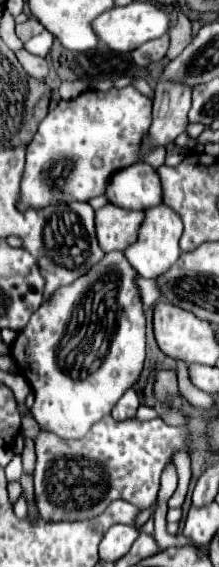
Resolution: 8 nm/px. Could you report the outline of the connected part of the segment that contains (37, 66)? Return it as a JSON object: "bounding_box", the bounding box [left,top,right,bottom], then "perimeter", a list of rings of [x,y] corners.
{"bounding_box":[17,50,49,80],"perimeter":[[[21,50],[17,52],[17,58],[21,62],[21,66],[25,68],[25,72],[37,80],[45,80],[47,74],[49,74],[49,64],[45,58],[39,58],[39,56],[33,56],[29,54],[27,50]]]}

